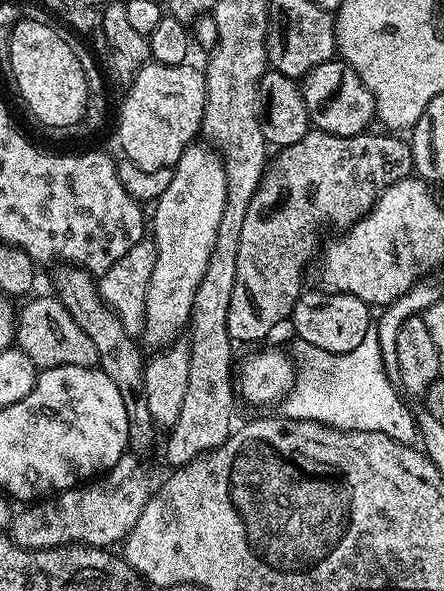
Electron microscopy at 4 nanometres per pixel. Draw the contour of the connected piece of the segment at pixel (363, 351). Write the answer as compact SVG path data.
M371 328L364 340L347 354L329 354L301 340L295 343L294 386L280 403L285 417L312 420L337 430L379 430L407 444L419 441L415 415L402 406L399 391L386 374L377 329Z

